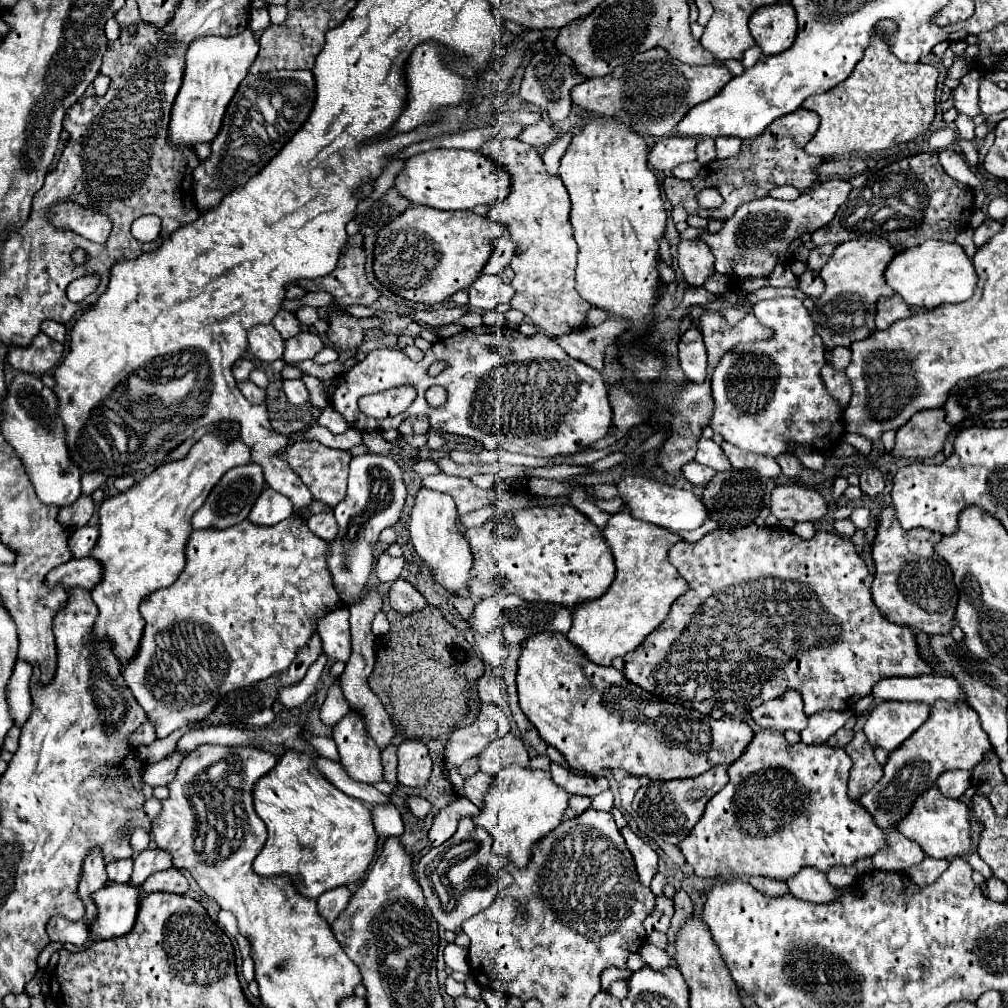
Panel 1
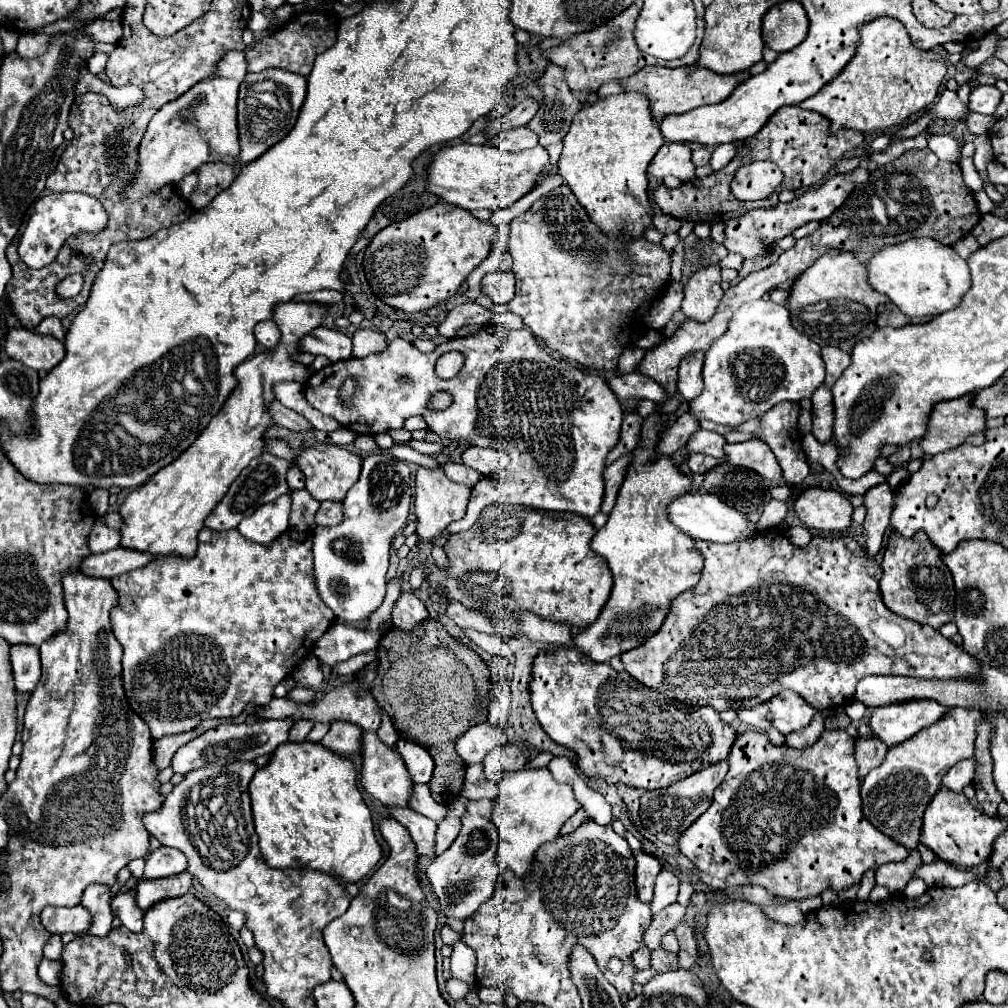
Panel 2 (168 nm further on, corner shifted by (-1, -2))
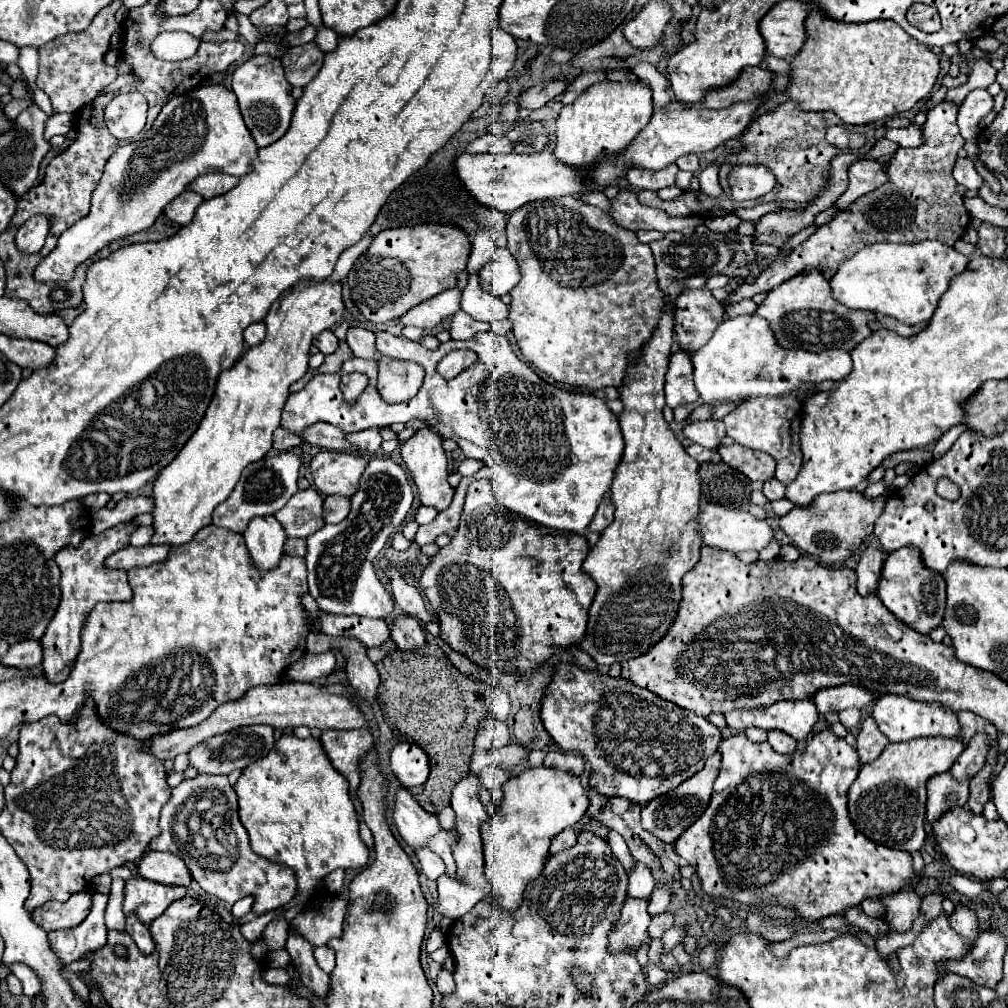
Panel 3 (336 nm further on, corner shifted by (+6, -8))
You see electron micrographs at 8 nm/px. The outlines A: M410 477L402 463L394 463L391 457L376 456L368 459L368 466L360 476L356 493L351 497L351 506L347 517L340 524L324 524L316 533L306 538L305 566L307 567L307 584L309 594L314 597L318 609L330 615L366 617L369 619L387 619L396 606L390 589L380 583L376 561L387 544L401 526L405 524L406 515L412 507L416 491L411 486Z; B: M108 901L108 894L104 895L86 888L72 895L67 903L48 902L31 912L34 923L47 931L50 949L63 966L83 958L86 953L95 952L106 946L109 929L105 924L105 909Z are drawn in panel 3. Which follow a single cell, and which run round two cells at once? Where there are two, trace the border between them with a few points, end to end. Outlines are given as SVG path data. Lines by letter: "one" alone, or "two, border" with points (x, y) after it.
A: one
B: two, border (92, 890), (90, 892), (88, 912), (78, 924), (51, 930), (47, 933)

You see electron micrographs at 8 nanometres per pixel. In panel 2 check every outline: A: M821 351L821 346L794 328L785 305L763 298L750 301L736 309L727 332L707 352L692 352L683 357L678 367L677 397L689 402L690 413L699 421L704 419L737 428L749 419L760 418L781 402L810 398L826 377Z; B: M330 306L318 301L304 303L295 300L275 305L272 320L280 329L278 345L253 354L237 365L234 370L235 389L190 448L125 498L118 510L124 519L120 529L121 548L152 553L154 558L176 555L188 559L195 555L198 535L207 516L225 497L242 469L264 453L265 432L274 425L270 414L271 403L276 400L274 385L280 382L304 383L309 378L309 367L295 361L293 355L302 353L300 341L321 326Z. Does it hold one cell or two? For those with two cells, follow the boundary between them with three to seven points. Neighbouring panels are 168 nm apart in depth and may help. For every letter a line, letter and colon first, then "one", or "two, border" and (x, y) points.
A: two, border (705, 352), (701, 370), (703, 387), (689, 402)
B: one

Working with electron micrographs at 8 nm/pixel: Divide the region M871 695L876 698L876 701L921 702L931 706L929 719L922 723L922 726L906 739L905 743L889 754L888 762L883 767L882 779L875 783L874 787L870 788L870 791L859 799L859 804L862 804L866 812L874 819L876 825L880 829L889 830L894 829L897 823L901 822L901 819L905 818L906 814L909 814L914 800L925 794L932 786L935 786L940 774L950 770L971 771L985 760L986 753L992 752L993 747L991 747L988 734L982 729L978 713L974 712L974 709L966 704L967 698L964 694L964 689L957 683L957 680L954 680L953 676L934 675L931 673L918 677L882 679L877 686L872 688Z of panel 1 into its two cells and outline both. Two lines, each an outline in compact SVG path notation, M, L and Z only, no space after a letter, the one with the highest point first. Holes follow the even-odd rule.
M927 674L918 677L892 677L882 679L871 695L876 701L910 701L932 706L938 700L966 702L964 689L953 676Z
M938 700L930 708L929 719L922 723L922 726L906 739L905 743L889 754L888 762L883 767L882 779L860 797L859 804L862 804L880 829L894 829L897 823L901 822L906 814L909 814L914 800L935 786L940 774L950 770L971 771L985 760L986 753L992 751L993 747L991 747L988 734L982 729L978 713L974 712L972 707L969 707L966 702Z

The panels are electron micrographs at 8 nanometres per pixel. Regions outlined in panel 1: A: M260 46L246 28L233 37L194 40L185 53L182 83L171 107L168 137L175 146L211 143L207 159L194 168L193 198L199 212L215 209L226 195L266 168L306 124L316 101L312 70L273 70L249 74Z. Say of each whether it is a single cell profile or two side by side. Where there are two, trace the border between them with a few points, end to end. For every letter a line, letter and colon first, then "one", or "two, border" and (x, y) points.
A: two, border (248, 73), (240, 81), (229, 100), (221, 124), (211, 142)

